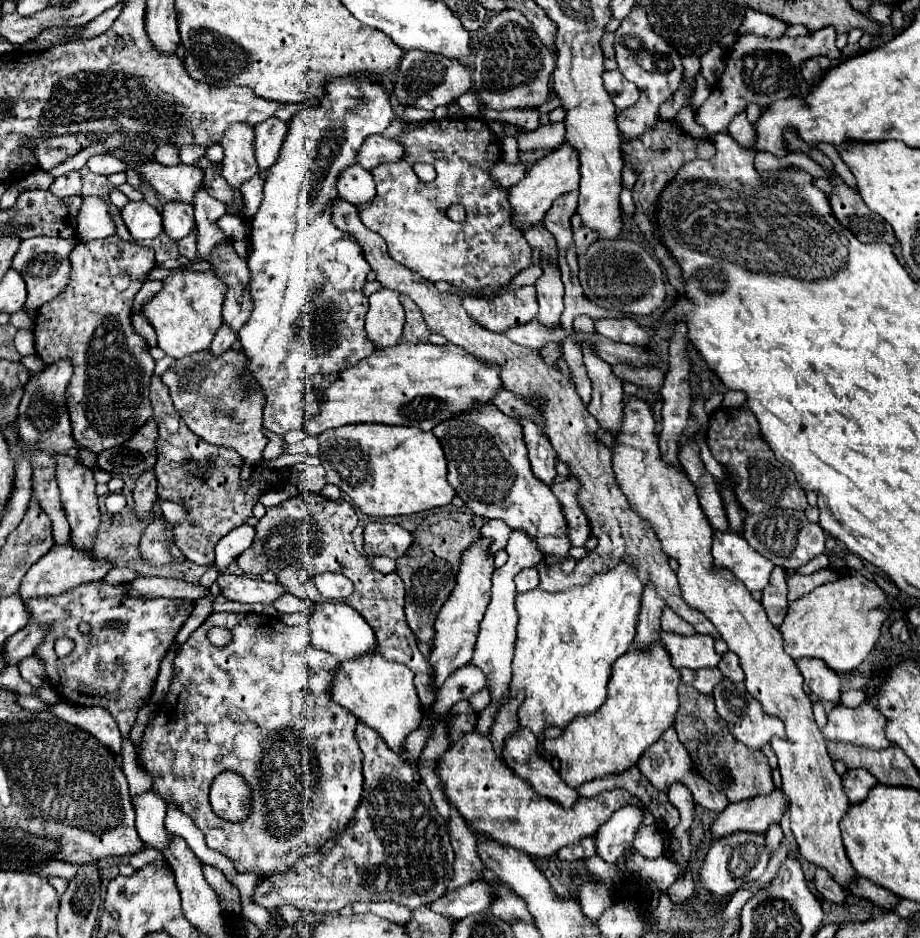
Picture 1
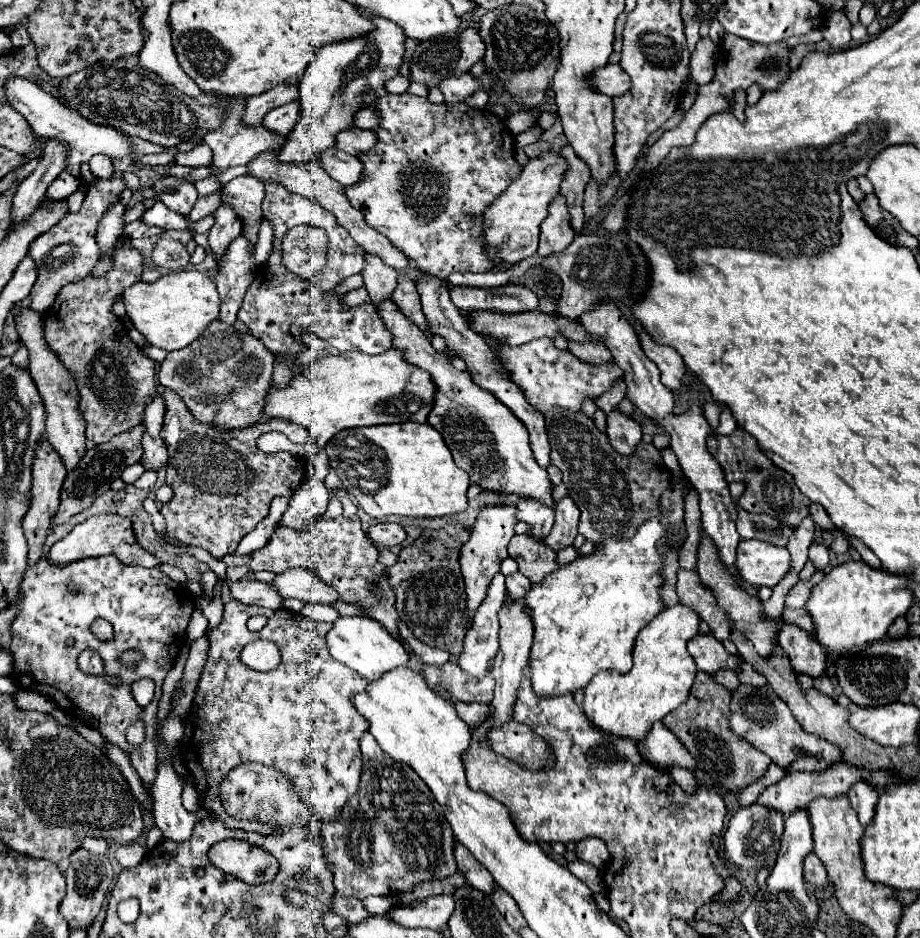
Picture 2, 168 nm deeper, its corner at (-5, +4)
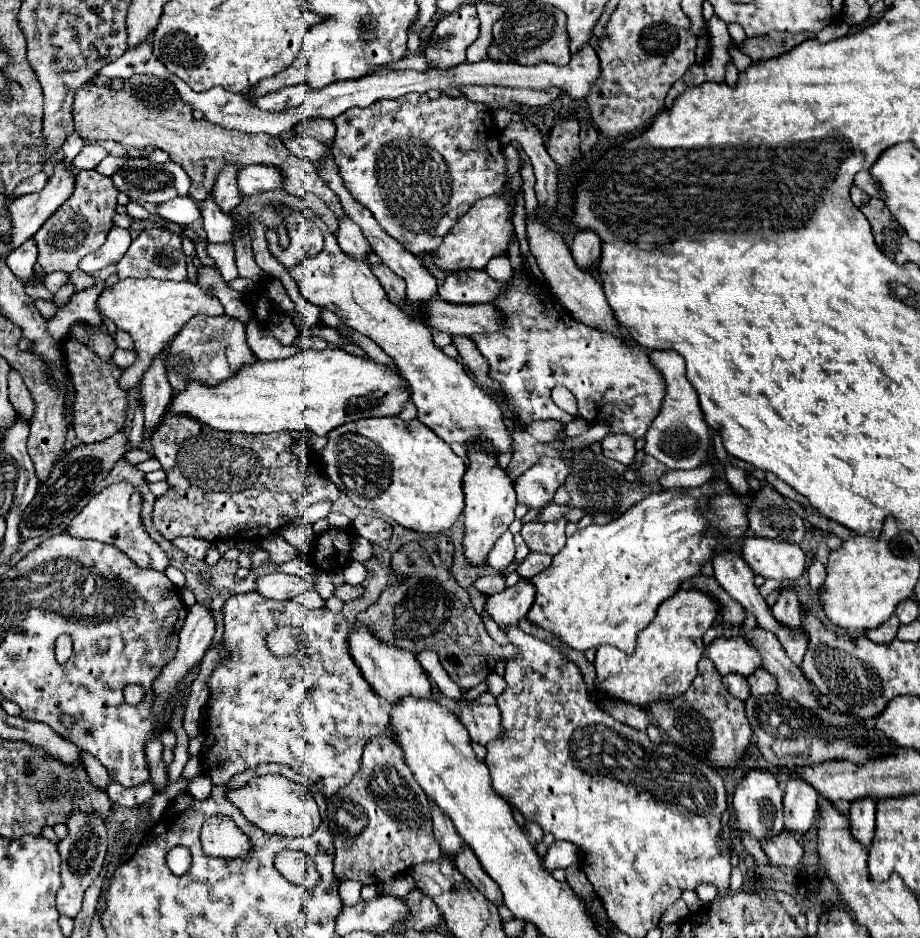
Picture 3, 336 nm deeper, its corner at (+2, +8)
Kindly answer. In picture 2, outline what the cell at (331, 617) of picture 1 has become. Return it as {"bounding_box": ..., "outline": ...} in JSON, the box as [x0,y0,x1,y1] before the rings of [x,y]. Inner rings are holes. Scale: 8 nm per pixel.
{"bounding_box":[328,616,408,682],"outline":[[[340,616],[332,630],[328,632],[328,650],[330,654],[346,664],[348,668],[356,670],[362,678],[366,678],[368,682],[380,680],[386,672],[400,668],[400,666],[408,666],[408,652],[402,648],[402,644],[390,636],[390,632],[378,624],[372,618],[358,618],[358,616]]]}

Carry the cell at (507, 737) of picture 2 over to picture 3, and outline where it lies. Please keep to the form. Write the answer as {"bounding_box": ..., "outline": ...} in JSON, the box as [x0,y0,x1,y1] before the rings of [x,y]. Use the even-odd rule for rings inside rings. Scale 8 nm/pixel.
{"bounding_box":[459,702,505,746],"outline":[[[459,702],[459,708],[461,708],[459,720],[467,726],[473,742],[487,746],[491,740],[495,740],[505,732],[501,726],[501,714],[497,706],[469,708],[465,702]]]}

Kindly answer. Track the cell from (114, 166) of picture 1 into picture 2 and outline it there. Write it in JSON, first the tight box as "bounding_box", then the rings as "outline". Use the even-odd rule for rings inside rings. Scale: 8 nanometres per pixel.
{"bounding_box":[88,154,114,178],"outline":[[[102,154],[94,156],[94,158],[88,162],[88,166],[90,166],[92,176],[96,176],[96,178],[110,178],[110,176],[114,174],[112,160],[110,160],[108,156],[102,156]]]}

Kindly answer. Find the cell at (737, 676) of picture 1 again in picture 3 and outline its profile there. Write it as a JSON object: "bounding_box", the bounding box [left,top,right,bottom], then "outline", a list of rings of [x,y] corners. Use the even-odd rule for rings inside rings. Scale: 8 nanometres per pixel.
{"bounding_box":[747,668,777,696],"outline":[[[757,668],[751,676],[747,676],[747,682],[751,686],[751,694],[765,696],[765,694],[773,694],[777,690],[775,678],[769,672],[765,672],[765,668]]]}

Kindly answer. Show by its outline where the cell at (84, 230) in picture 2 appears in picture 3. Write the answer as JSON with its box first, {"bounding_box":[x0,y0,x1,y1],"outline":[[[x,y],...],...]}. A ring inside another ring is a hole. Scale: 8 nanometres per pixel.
{"bounding_box":[33,170,117,274],"outline":[[[81,170],[77,174],[81,174],[81,180],[75,184],[75,190],[69,196],[69,200],[63,202],[63,206],[33,236],[39,248],[37,264],[45,272],[53,270],[63,270],[67,274],[75,272],[77,262],[89,252],[95,252],[105,242],[105,236],[113,226],[111,218],[117,206],[117,190],[113,180],[95,170]]]}

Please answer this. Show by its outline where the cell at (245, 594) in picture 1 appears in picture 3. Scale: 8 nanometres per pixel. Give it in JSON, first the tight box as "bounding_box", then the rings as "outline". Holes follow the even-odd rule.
{"bounding_box":[333,584,363,602],"outline":[[[341,584],[333,592],[333,596],[339,598],[339,600],[343,600],[343,602],[351,602],[353,598],[357,598],[361,594],[363,594],[363,586],[351,586],[351,584]]]}

